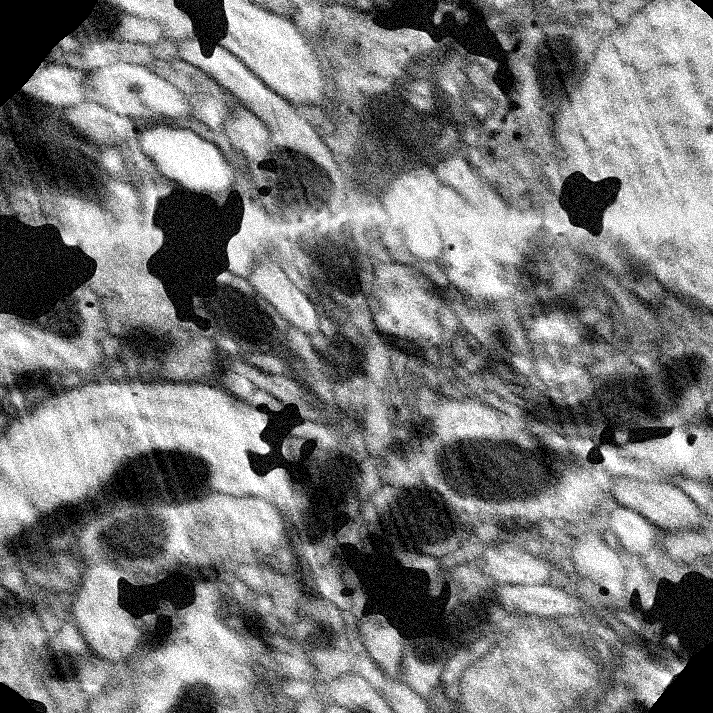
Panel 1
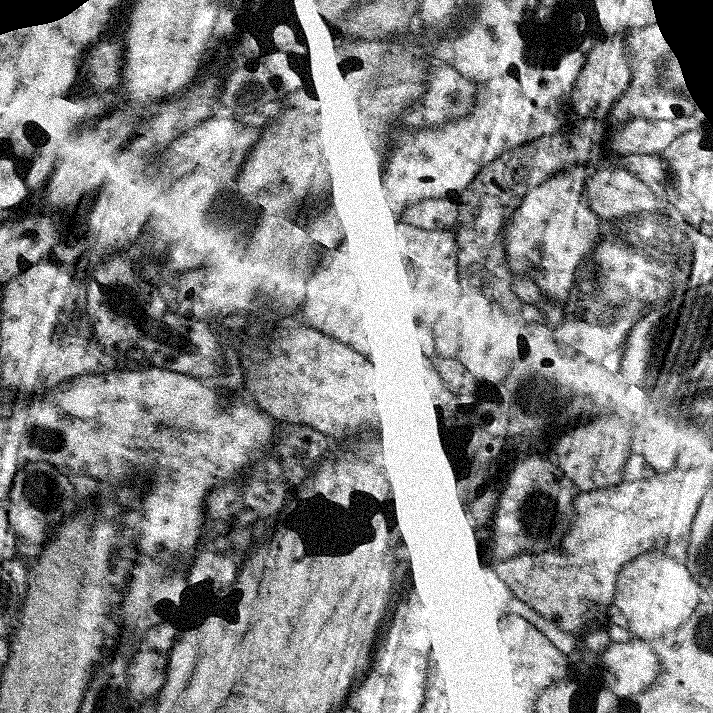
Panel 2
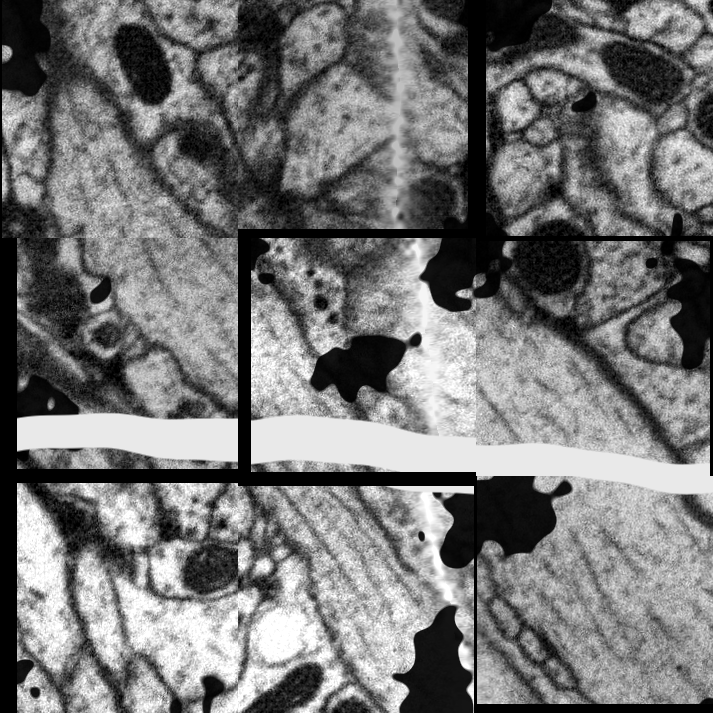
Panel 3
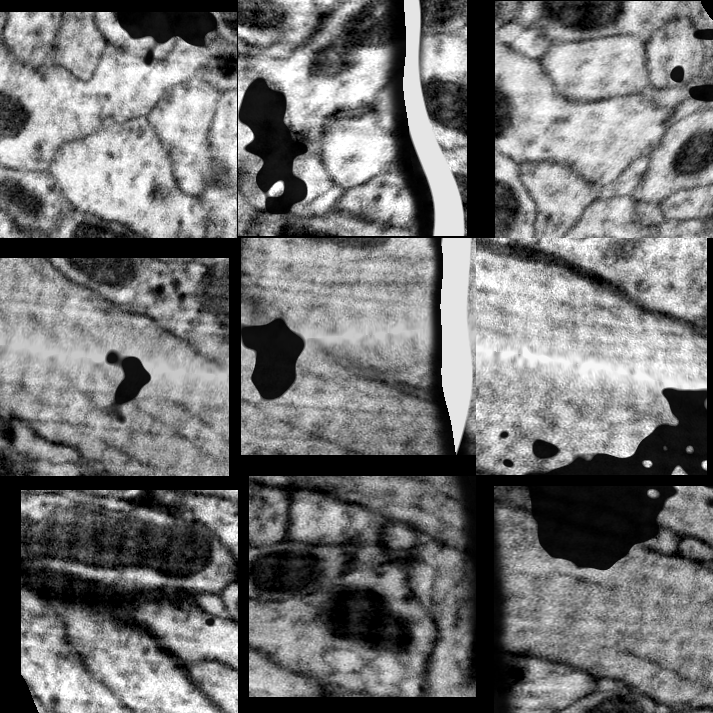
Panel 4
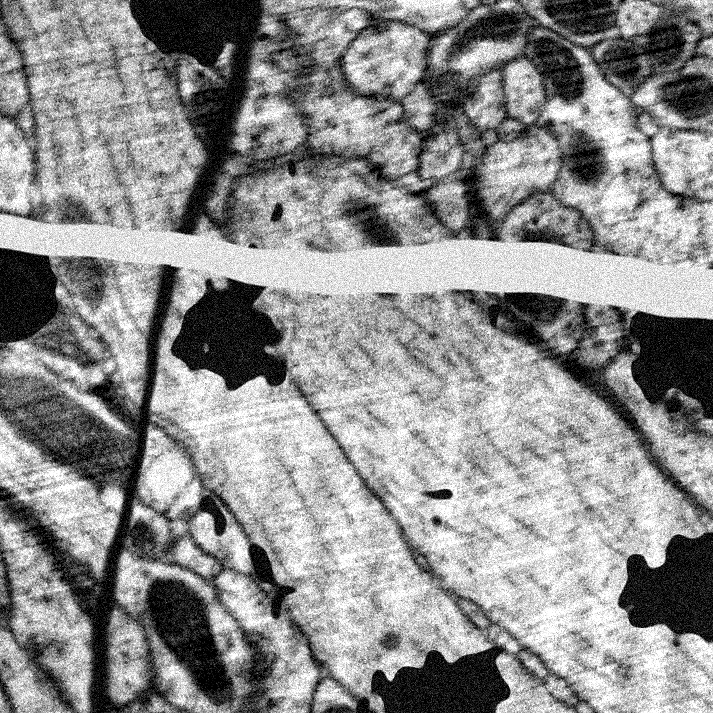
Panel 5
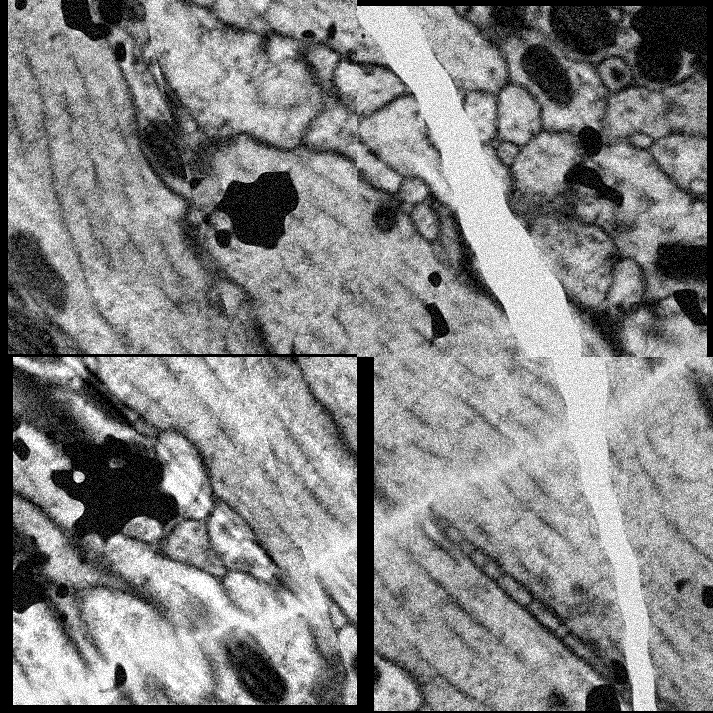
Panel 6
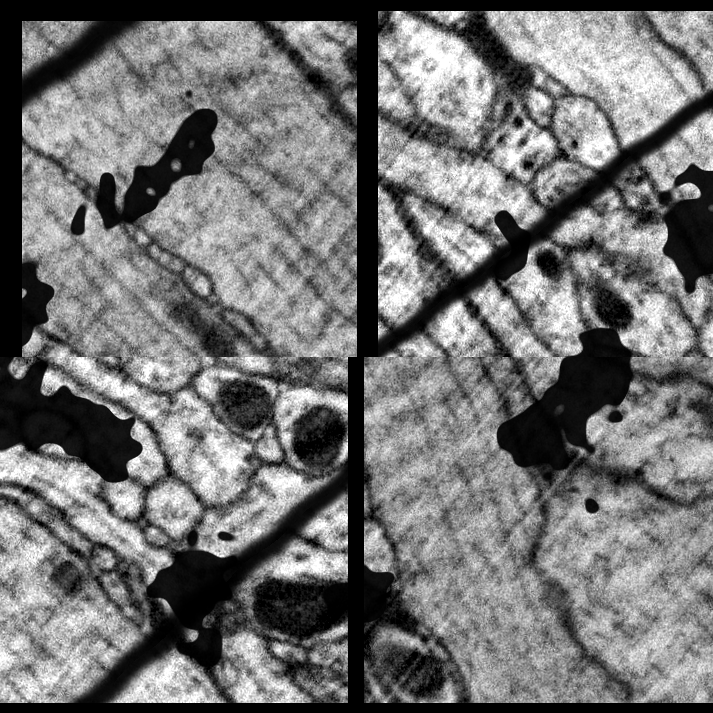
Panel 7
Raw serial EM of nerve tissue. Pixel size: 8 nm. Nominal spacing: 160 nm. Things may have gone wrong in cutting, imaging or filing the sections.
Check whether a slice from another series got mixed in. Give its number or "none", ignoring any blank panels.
1

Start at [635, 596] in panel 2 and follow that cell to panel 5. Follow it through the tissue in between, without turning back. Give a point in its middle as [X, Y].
[696, 166]

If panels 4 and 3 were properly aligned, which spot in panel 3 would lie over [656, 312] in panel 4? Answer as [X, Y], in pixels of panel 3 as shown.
[674, 434]

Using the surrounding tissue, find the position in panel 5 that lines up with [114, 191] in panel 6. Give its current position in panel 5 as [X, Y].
[157, 144]

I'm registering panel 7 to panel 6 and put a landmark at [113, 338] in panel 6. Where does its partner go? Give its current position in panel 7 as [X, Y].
[494, 668]

